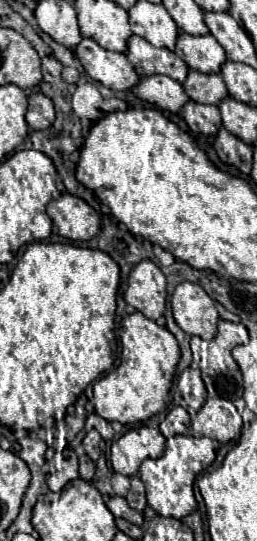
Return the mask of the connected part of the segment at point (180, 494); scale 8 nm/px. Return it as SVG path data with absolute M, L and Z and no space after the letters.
M173 436L165 444L165 452L159 458L147 458L143 460L139 468L139 476L145 484L147 492L147 504L161 516L171 518L185 518L197 508L195 496L193 496L193 482L195 474L209 468L215 460L215 444L211 438L195 438L195 436Z

